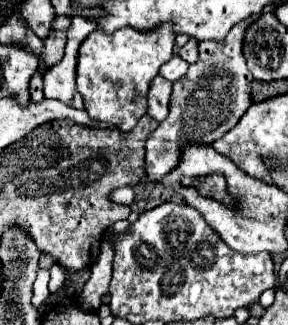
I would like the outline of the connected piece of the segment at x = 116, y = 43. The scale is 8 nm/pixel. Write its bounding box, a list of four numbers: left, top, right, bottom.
[78,23,174,131]

